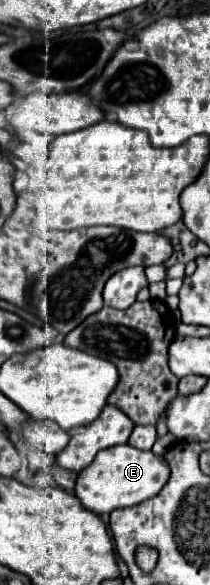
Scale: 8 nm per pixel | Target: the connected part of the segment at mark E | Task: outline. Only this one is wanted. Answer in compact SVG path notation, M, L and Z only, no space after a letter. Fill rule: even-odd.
M120 445L100 451L98 457L84 471L78 473L74 491L86 509L98 515L112 513L114 509L132 507L154 497L168 481L168 475L170 469L162 457L156 457L152 451L140 451L132 449L130 445Z

